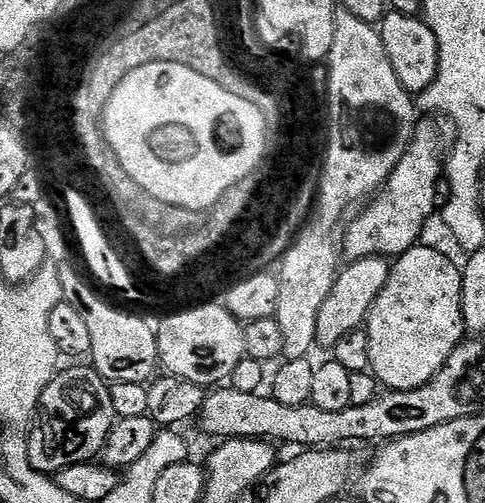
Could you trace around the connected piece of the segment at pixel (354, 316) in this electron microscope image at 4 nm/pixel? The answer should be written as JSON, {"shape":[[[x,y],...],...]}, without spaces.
{"shape":[[[367,256],[361,260],[345,263],[336,275],[334,290],[322,302],[322,310],[318,310],[318,334],[316,343],[322,349],[335,349],[346,334],[364,328],[368,323],[368,315],[372,312],[378,294],[382,294],[382,286],[386,286],[386,278],[390,278],[392,264],[383,256]]]}

